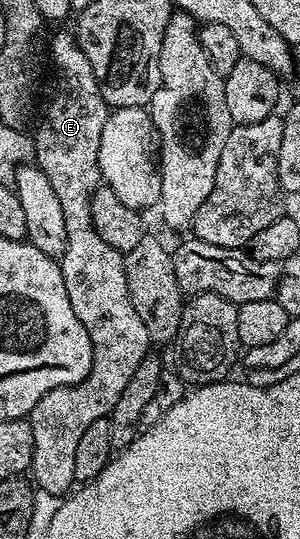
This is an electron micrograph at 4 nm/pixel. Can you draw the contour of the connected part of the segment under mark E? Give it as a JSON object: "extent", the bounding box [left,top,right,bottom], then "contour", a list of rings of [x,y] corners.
{"extent":[26,31,150,495],"contour":[[[60,31],[52,39],[48,45],[50,54],[50,61],[54,65],[54,91],[52,97],[46,107],[44,118],[40,121],[40,126],[36,129],[36,137],[34,133],[34,164],[36,168],[43,171],[46,179],[50,183],[50,187],[54,187],[54,195],[58,195],[58,204],[61,205],[62,211],[66,215],[66,251],[58,258],[58,264],[64,282],[66,283],[66,295],[70,299],[70,307],[74,307],[74,315],[78,315],[78,319],[82,323],[82,327],[86,327],[86,331],[90,335],[90,343],[92,344],[92,366],[90,373],[77,385],[67,385],[66,387],[58,387],[54,391],[50,391],[46,395],[42,395],[42,399],[38,399],[38,403],[28,414],[26,420],[30,423],[30,431],[34,431],[34,459],[32,460],[32,467],[30,470],[31,480],[34,482],[35,488],[41,493],[54,493],[57,495],[64,495],[69,492],[77,484],[76,476],[74,475],[74,454],[78,443],[82,439],[86,427],[90,427],[90,423],[94,423],[98,419],[108,417],[112,412],[114,403],[118,403],[122,391],[126,387],[126,383],[130,383],[131,377],[134,375],[138,363],[142,363],[144,357],[149,356],[150,342],[148,340],[148,332],[146,331],[146,323],[142,323],[142,319],[138,315],[138,311],[134,311],[134,303],[130,299],[130,291],[126,287],[126,271],[124,270],[124,254],[120,253],[114,247],[110,247],[110,243],[106,243],[102,239],[102,235],[98,235],[98,231],[94,231],[94,223],[90,219],[90,199],[94,195],[96,189],[101,188],[102,178],[100,176],[100,168],[98,167],[98,147],[102,143],[102,127],[106,127],[106,119],[110,112],[109,106],[101,97],[100,88],[97,85],[97,80],[94,79],[93,68],[90,67],[89,60],[86,55],[82,54],[81,47],[76,42],[75,34],[73,32]]]}

